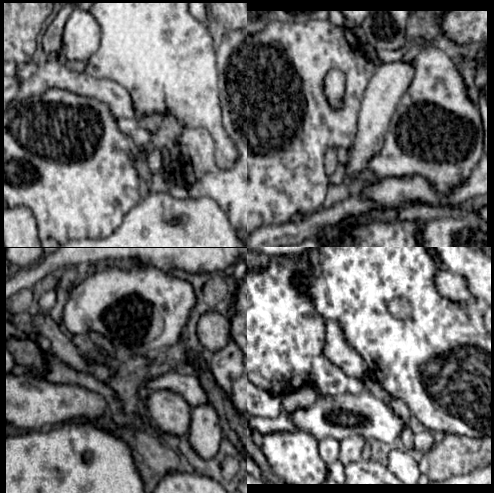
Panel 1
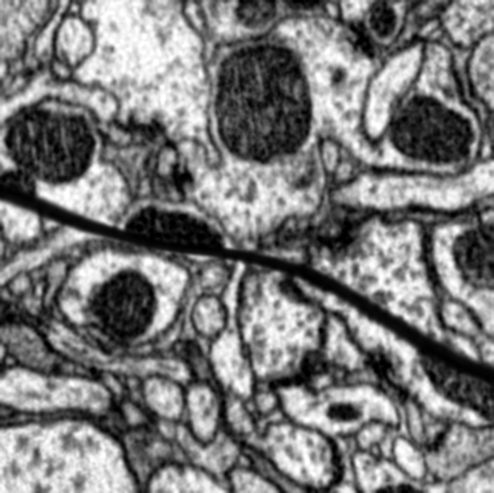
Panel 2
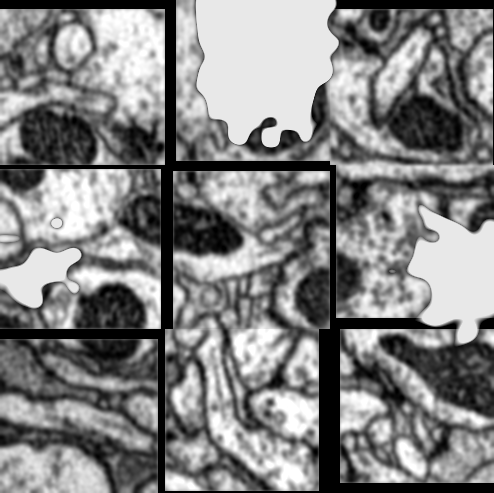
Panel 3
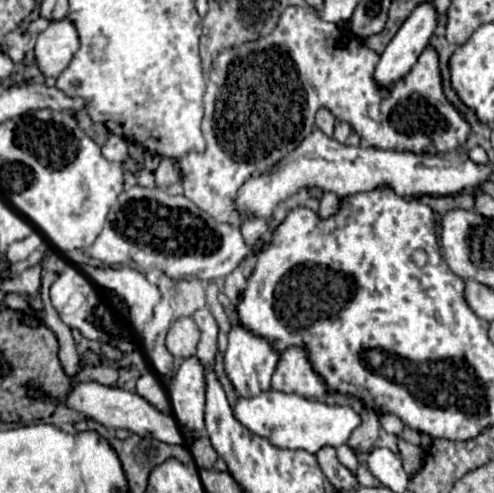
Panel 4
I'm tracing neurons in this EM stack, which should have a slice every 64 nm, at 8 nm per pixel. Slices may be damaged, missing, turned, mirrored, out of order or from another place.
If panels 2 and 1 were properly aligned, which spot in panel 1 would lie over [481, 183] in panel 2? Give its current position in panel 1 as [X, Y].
[479, 181]

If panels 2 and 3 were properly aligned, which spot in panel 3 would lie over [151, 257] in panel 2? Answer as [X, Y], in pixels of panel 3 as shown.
[142, 275]

